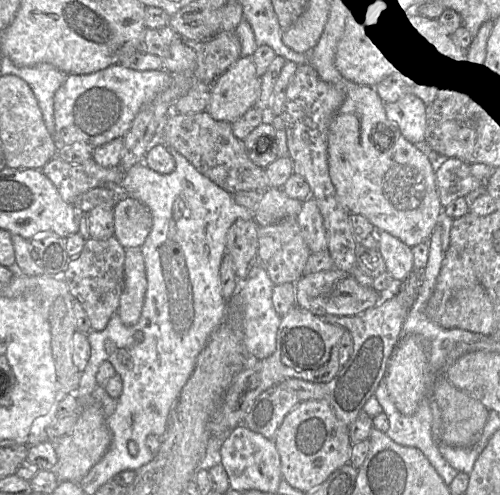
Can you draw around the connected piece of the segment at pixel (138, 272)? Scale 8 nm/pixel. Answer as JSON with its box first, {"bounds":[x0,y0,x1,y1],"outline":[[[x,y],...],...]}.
{"bounds":[117,247,147,326],"outline":[[[141,247],[126,249],[124,290],[117,314],[127,326],[140,319],[147,290],[147,275]]]}

